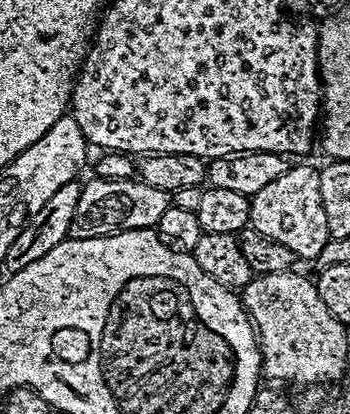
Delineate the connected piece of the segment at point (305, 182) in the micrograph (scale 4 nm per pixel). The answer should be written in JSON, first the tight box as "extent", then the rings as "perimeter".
{"extent":[250,165,330,259],"perimeter":[[[302,165],[292,167],[276,183],[268,183],[261,191],[250,198],[250,225],[260,235],[284,243],[294,252],[295,258],[316,259],[320,251],[330,242],[328,219],[324,215],[324,203],[320,203],[320,172]]]}

